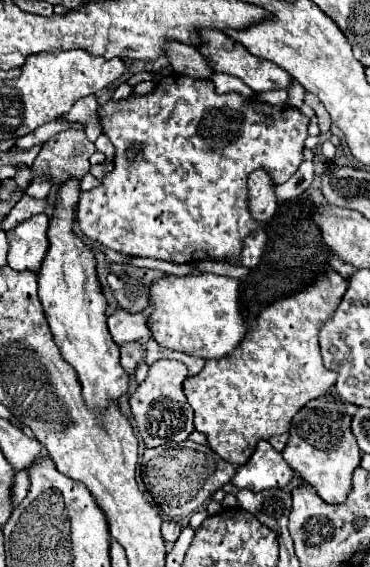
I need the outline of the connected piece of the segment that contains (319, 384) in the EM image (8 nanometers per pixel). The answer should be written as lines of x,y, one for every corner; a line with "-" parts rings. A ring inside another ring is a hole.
331,268
323,270
323,276
317,278
309,288
265,306
233,352
219,360
207,360
205,368
197,376
191,376
183,382
187,402
195,412
195,430
207,436
209,446
221,458
227,458
231,464
241,466
251,458
259,440
267,440
275,434
287,432
293,414
297,414
297,410
301,410
305,402
323,396
335,384
337,374
325,370
321,364
317,330
321,330
325,318
329,318
329,314
339,306
347,286
349,280
343,278
339,272

